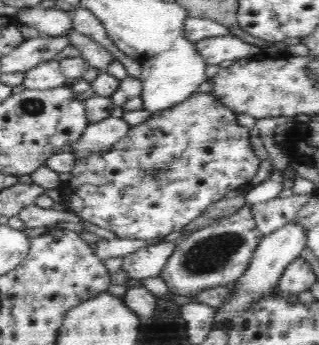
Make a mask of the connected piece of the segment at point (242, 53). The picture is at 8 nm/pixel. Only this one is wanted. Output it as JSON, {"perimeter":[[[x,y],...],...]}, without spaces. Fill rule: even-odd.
{"perimeter":[[[235,35],[203,38],[195,42],[195,47],[207,64],[221,64],[225,60],[238,60],[253,57],[261,52],[261,48],[244,42]]]}

